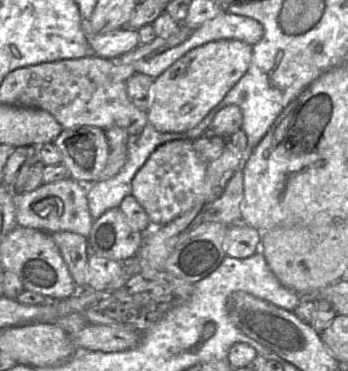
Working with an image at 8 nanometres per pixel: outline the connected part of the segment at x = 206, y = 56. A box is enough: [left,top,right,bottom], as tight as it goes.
[148,39,251,133]

